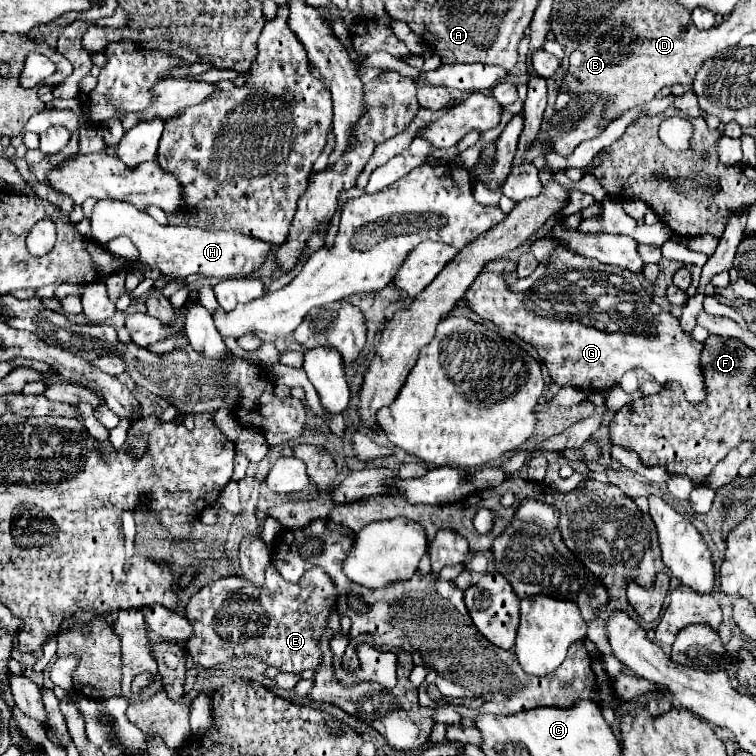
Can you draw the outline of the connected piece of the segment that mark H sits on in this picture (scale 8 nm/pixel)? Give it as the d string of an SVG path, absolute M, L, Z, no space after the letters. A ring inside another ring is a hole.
M97 201L91 213L91 229L93 239L101 245L107 245L119 235L127 235L141 251L143 263L173 277L187 277L193 273L217 279L247 277L265 261L271 249L271 245L239 231L205 231L185 225L159 225L151 215L139 213L133 205L121 201Z

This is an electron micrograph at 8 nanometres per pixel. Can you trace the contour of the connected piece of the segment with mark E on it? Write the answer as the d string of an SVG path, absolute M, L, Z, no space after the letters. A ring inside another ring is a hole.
M271 563L265 569L265 585L245 585L241 577L227 575L219 581L213 581L205 585L197 595L191 597L187 605L187 619L193 625L195 637L187 643L191 657L201 667L215 667L231 659L239 659L243 655L253 655L255 659L263 661L269 667L275 667L283 673L299 673L303 669L313 669L319 665L321 655L317 653L317 637L323 633L323 627L327 625L329 609L337 601L337 589L331 581L331 577L321 567L311 567L297 583L285 581L275 565Z

